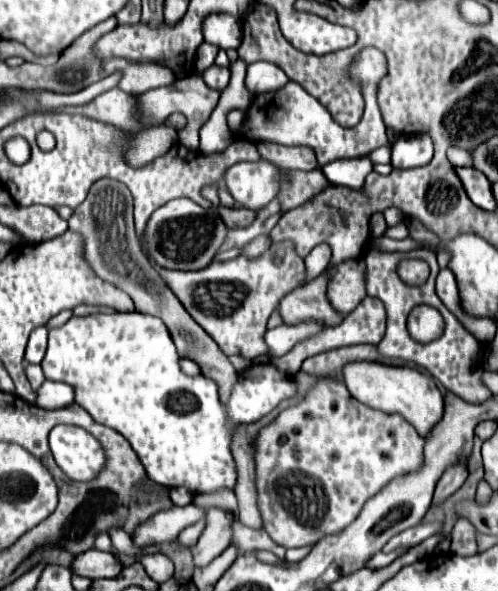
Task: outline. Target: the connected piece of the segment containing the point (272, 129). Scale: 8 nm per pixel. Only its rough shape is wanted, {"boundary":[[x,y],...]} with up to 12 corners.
{"boundary":[[362,51],[362,121],[340,127],[298,83],[254,97],[238,137],[308,145],[318,165],[388,145],[376,87],[380,51]]}

